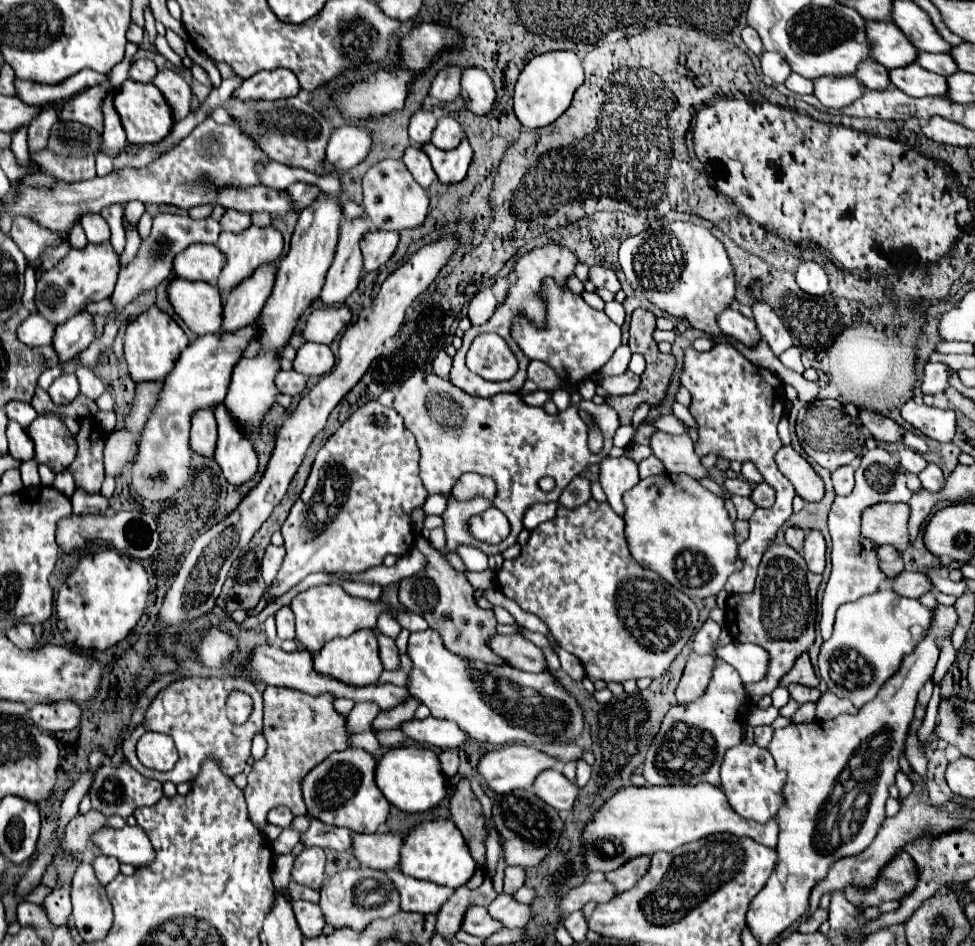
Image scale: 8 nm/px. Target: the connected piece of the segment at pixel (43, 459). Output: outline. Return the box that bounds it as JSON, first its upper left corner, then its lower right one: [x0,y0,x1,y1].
[28,414,76,474]

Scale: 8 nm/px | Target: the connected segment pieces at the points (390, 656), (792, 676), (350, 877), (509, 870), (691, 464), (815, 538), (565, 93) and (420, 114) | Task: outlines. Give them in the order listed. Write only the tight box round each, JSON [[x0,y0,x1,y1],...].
[[374,628,398,670],[780,652,818,686],[320,868,400,930],[504,866,526,894],[650,432,708,478],[804,530,826,574],[514,52,584,130],[410,110,436,146]]

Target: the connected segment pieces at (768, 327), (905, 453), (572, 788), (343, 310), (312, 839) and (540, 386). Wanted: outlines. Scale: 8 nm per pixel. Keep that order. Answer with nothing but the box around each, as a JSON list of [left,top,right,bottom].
[[752,302,792,356],[898,448,928,474],[534,768,578,810],[302,306,352,344],[302,818,352,850],[520,360,566,394]]

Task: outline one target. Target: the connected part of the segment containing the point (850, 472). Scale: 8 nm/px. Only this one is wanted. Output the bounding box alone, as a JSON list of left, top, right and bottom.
[832,466,854,496]

